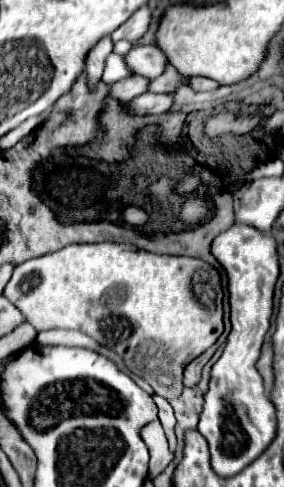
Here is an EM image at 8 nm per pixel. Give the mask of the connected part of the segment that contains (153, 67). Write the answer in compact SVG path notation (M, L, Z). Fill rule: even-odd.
M134 45L126 53L126 63L136 75L144 75L148 79L162 75L164 69L168 67L166 55L162 53L162 49L158 49L158 45L150 45L150 47Z

